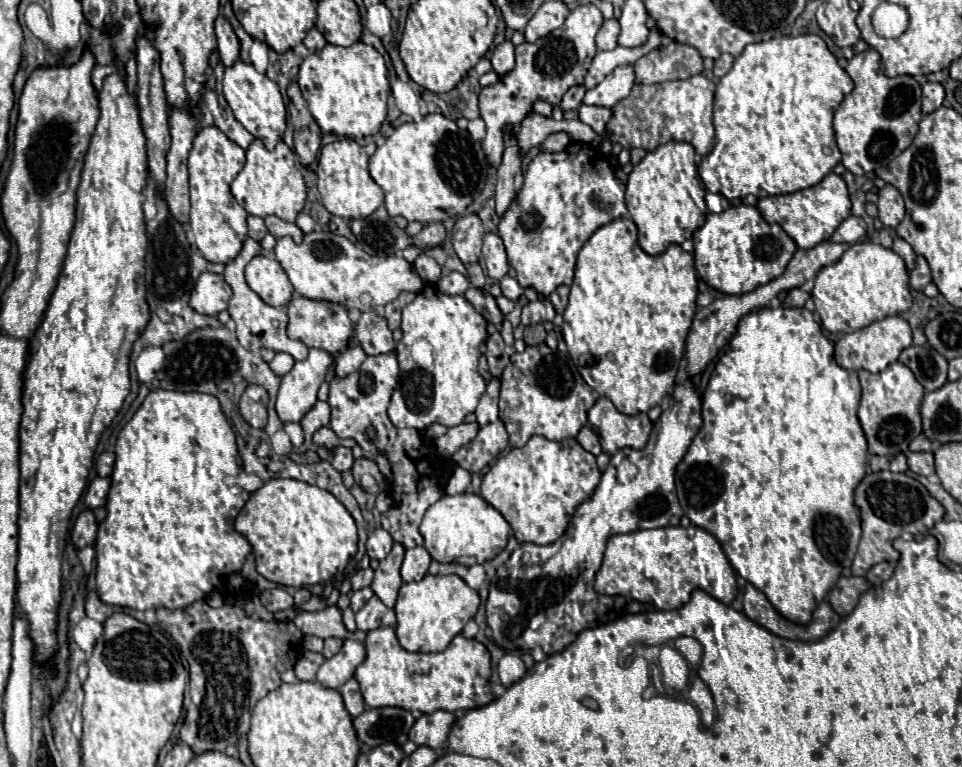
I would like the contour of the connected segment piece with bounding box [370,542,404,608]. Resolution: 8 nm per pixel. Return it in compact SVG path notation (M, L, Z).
M394 542L390 554L380 560L378 570L374 572L374 580L372 580L372 590L374 594L388 606L394 608L398 590L402 586L402 578L400 578L400 564L404 558L404 546L400 542Z

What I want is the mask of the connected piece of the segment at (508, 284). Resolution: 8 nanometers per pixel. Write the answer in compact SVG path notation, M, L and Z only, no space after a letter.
M504 276L502 280L500 280L500 288L502 288L502 294L506 296L506 298L510 298L512 302L518 302L518 298L524 294L524 288L518 284L518 280L516 278L512 278L512 276Z

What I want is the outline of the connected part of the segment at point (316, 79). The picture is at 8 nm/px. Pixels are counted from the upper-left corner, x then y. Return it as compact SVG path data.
M356 42L348 48L326 44L318 54L310 54L300 64L298 86L324 134L362 140L378 134L386 120L386 100L390 94L386 62L380 52L364 42Z

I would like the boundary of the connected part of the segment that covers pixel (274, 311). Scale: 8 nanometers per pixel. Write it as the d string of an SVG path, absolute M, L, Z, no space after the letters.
M248 238L244 242L244 248L242 252L226 264L226 270L224 270L224 280L226 284L232 288L232 298L228 302L228 312L232 316L232 320L236 322L236 336L238 336L238 342L246 348L246 350L260 350L262 346L274 350L274 352L288 352L294 356L294 360L304 360L308 358L308 346L302 342L302 340L292 340L288 338L286 334L286 328L288 328L288 314L286 310L282 308L274 308L274 306L268 306L248 284L246 284L246 278L244 278L244 268L246 264L258 256L262 250L260 242L254 240L254 238Z

